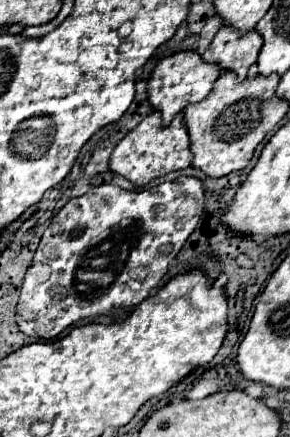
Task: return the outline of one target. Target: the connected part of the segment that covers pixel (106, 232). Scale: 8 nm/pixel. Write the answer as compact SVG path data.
M181 177L177 181L165 181L165 183L159 183L155 187L149 187L149 189L143 189L143 191L127 191L119 185L113 185L113 183L103 183L103 185L97 185L97 187L91 187L85 195L81 197L75 197L71 199L51 221L51 225L45 229L43 237L41 237L41 243L35 251L35 257L33 257L33 263L31 267L27 269L27 275L25 275L25 281L23 281L23 287L21 287L21 297L19 297L19 303L17 303L17 325L19 329L29 335L29 337L41 337L41 339L55 339L63 329L67 329L69 325L73 325L75 321L79 319L89 319L89 317L97 317L97 315L105 315L105 313L111 313L113 309L117 307L135 307L139 305L143 299L147 299L159 285L159 281L163 279L163 275L167 273L169 269L169 263L175 259L175 255L179 253L179 249L183 247L183 243L187 241L187 237L193 233L195 225L199 223L199 217L203 213L203 203L205 203L205 185L201 179L197 177Z

